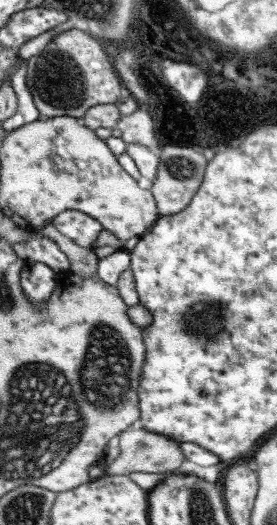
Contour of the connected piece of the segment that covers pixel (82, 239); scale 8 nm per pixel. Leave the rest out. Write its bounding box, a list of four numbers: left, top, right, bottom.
[51,210,103,250]

